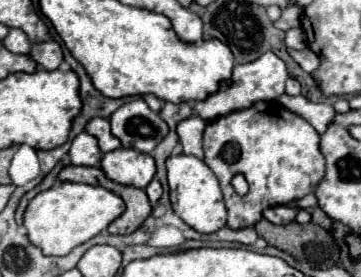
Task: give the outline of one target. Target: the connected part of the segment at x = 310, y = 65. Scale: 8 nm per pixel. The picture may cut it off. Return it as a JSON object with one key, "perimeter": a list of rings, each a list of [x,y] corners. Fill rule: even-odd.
{"perimeter":[[[305,48],[305,50],[301,50],[301,52],[289,50],[289,54],[293,56],[293,60],[295,60],[305,72],[315,72],[315,70],[319,68],[319,56],[317,56],[313,50],[309,50],[309,48]]]}

